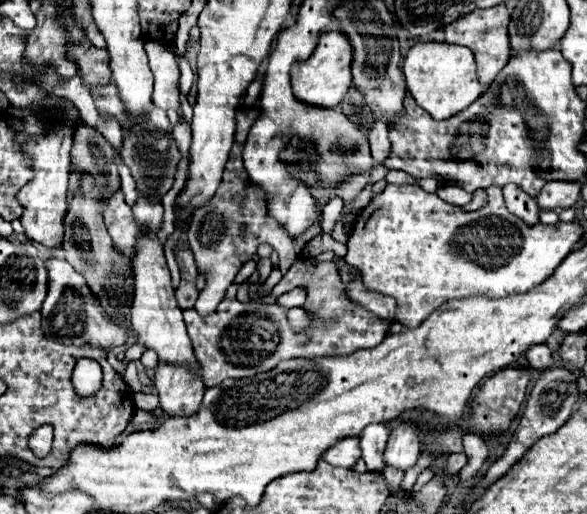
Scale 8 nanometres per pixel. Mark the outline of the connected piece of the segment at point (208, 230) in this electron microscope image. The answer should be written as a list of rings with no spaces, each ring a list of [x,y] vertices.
[[[242,108],[238,110],[236,116],[236,136],[234,136],[234,150],[232,150],[232,158],[228,160],[226,168],[224,168],[224,176],[222,182],[216,190],[216,194],[212,196],[210,202],[198,206],[192,216],[188,218],[188,244],[190,250],[196,258],[196,266],[198,270],[202,270],[206,274],[206,290],[200,292],[194,310],[202,316],[208,316],[216,310],[216,306],[222,302],[228,286],[232,284],[234,276],[238,274],[238,270],[242,268],[242,264],[248,260],[248,256],[252,254],[252,250],[258,248],[258,244],[270,244],[279,256],[279,270],[284,275],[286,270],[292,266],[292,262],[300,256],[302,248],[306,246],[306,242],[310,242],[316,234],[322,232],[320,224],[316,222],[314,226],[310,226],[304,234],[300,234],[298,238],[292,238],[274,218],[268,216],[268,200],[266,200],[266,192],[254,184],[250,184],[250,178],[244,170],[244,166],[240,164],[240,148],[246,142],[248,130],[252,128],[254,120],[258,118],[258,110],[256,108]]]

